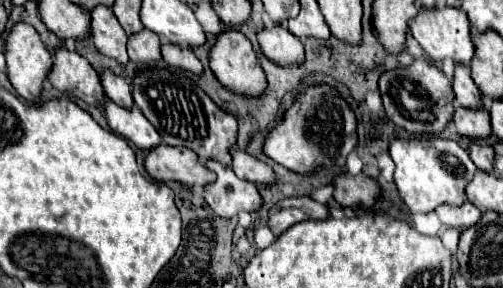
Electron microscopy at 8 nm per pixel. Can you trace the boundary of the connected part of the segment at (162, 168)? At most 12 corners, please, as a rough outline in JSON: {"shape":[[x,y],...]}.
{"shape":[[167,144],[147,152],[145,170],[159,182],[207,186],[215,174],[193,150]]}

